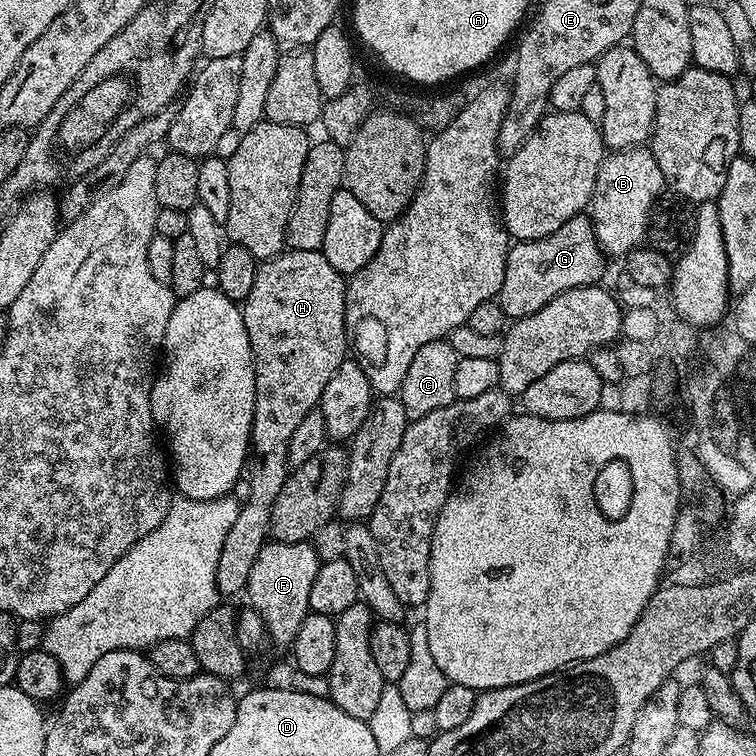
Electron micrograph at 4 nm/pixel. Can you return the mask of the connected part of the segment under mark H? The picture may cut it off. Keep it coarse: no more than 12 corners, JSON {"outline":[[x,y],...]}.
{"outline":[[285,250],[242,302],[250,502],[218,558],[245,591],[294,430],[350,352],[345,277]]}

